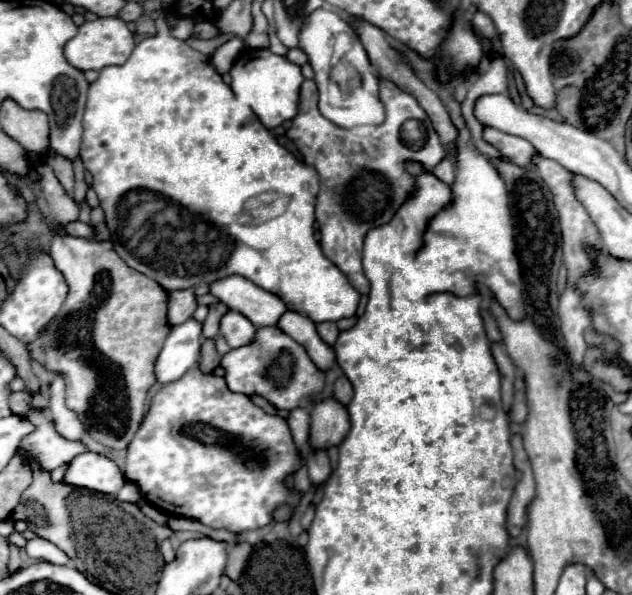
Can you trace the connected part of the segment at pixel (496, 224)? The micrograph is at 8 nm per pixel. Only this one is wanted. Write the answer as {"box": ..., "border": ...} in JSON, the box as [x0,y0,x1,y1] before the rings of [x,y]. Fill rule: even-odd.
{"box":[418,97,524,317],"border":[[[448,97],[448,111],[460,131],[456,155],[458,177],[452,187],[452,205],[430,221],[428,233],[424,235],[426,247],[418,253],[420,259],[428,257],[436,265],[436,273],[432,273],[428,281],[428,291],[450,291],[464,297],[470,295],[478,283],[486,283],[486,287],[500,297],[500,305],[508,309],[510,317],[524,317],[524,309],[520,309],[520,269],[516,269],[516,255],[512,249],[512,217],[508,213],[504,181],[500,181],[496,169],[488,165],[488,157],[472,145],[470,131],[460,115],[460,103],[452,97]]]}

